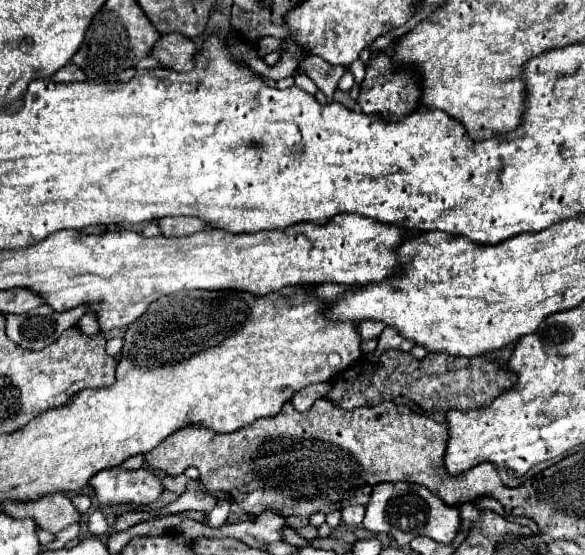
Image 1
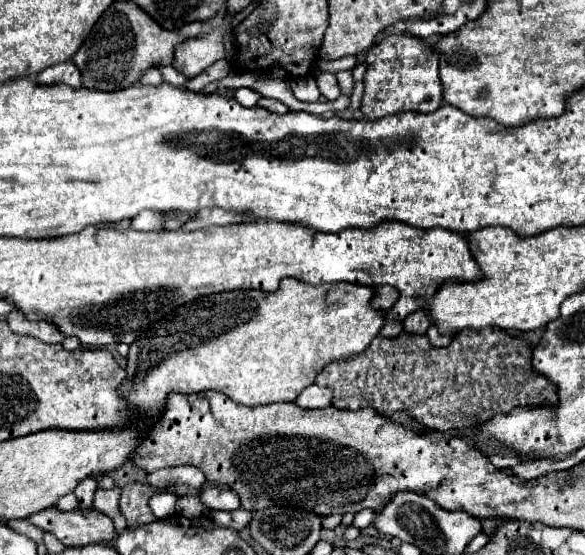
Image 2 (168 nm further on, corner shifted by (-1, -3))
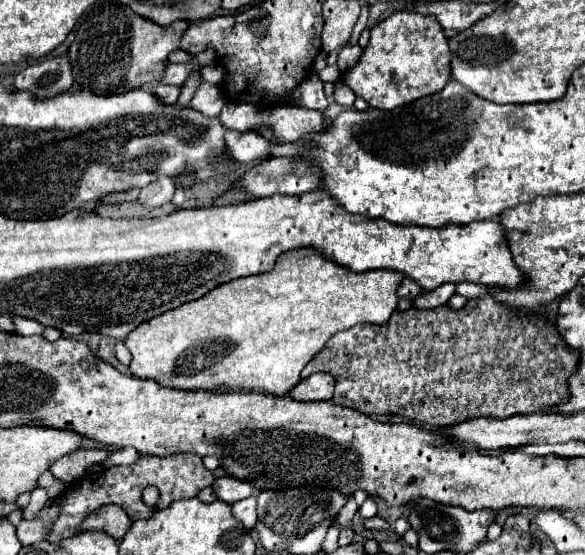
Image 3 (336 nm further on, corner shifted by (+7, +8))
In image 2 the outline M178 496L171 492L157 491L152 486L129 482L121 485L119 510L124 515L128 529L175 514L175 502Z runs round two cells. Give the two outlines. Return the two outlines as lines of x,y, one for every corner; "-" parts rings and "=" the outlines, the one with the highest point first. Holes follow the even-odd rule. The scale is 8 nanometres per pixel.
129,482
121,485
119,510
125,517
128,529
136,529
141,525
156,521
148,504
150,496
156,492
157,489
145,484
=
157,491
156,494
150,496
149,508
155,515
156,520
174,516
177,498
179,497
176,494
171,494
168,491

